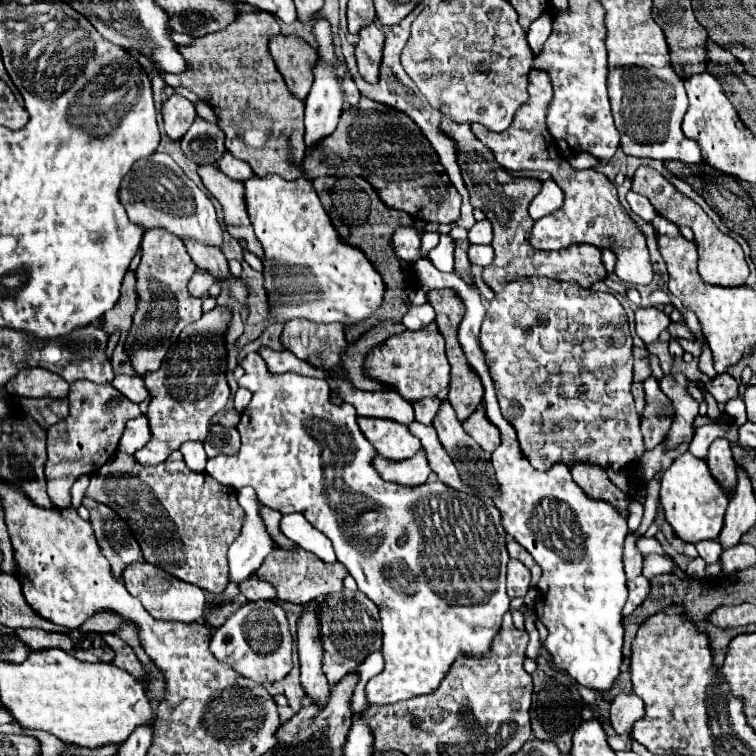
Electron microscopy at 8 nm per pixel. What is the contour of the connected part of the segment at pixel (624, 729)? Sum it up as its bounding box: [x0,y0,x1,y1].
[611,693,645,735]

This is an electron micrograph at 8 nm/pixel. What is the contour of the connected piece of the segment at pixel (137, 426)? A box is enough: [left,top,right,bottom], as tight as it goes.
[117,415,149,455]

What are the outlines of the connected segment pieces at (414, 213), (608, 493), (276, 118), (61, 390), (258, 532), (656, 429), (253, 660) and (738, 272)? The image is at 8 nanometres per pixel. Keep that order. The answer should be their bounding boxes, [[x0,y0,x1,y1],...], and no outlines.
[[299,97,461,223],[571,461,629,515],[165,3,305,181],[5,367,69,397],[221,487,273,601],[641,377,673,449],[209,599,293,683],[633,165,749,287]]

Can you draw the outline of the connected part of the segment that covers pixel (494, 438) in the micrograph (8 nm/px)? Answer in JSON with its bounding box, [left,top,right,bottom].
[463,403,501,453]

